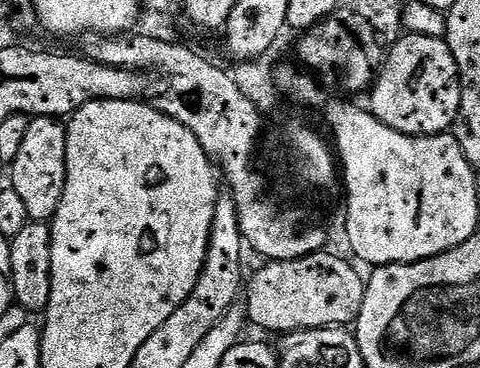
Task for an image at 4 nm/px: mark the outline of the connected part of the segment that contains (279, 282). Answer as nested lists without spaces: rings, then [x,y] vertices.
[[[327,253],[284,262],[268,261],[252,278],[250,275],[245,286],[248,323],[252,327],[272,330],[278,336],[293,334],[297,330],[350,327],[363,307],[365,278],[345,259]]]

